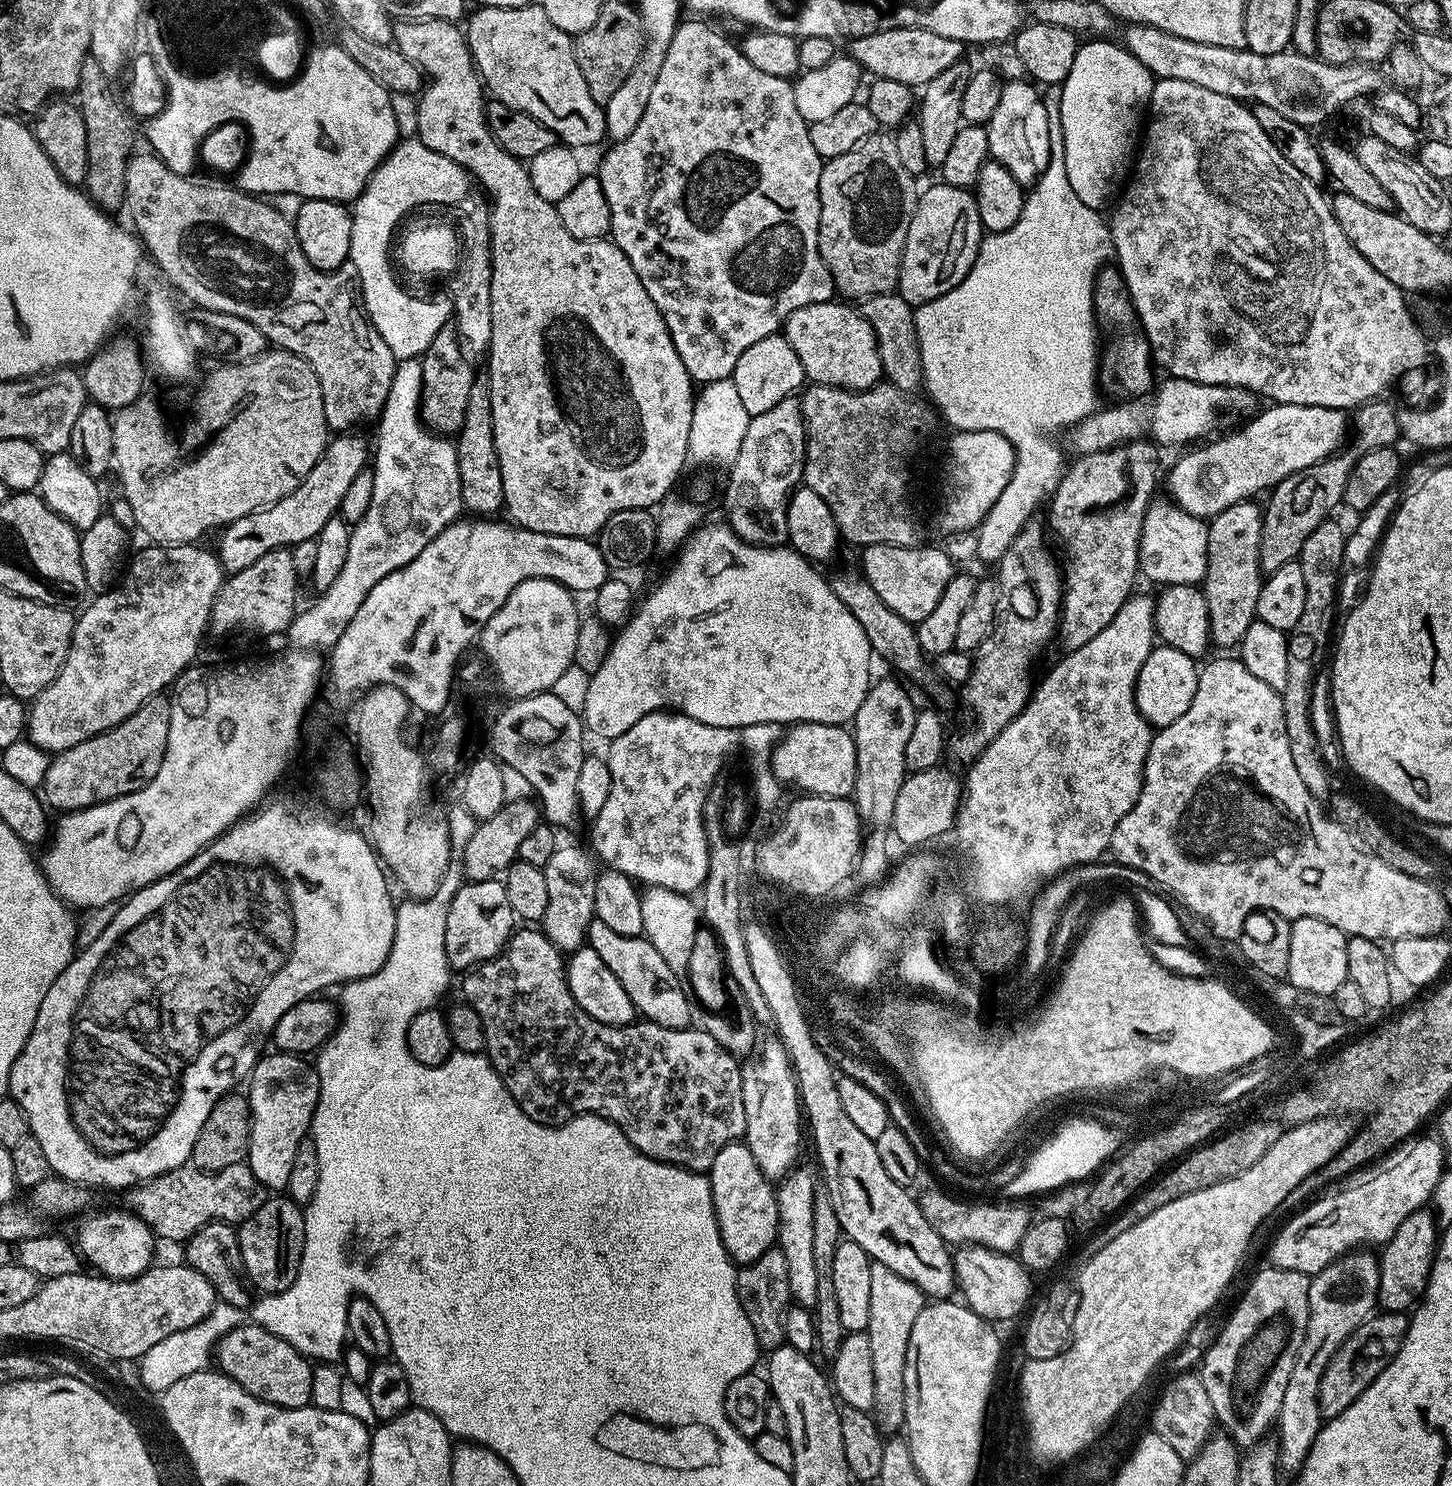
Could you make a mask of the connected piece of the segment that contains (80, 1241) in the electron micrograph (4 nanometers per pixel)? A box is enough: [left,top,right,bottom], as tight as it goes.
[74,1210,153,1280]

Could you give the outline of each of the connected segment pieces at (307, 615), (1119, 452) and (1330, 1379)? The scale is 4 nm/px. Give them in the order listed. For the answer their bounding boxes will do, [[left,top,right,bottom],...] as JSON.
[[286,359,465,650],[1046,438,1160,653],[1318,1311,1409,1421]]

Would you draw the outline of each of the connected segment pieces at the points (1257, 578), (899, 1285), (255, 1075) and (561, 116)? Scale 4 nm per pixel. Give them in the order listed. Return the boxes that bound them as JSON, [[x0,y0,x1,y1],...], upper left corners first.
[[1202,500,1262,649],[870,1263,926,1434],[246,1051,320,1190],[466,2,606,149]]

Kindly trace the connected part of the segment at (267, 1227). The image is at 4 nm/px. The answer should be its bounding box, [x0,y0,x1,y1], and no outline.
[239,1194,304,1293]

